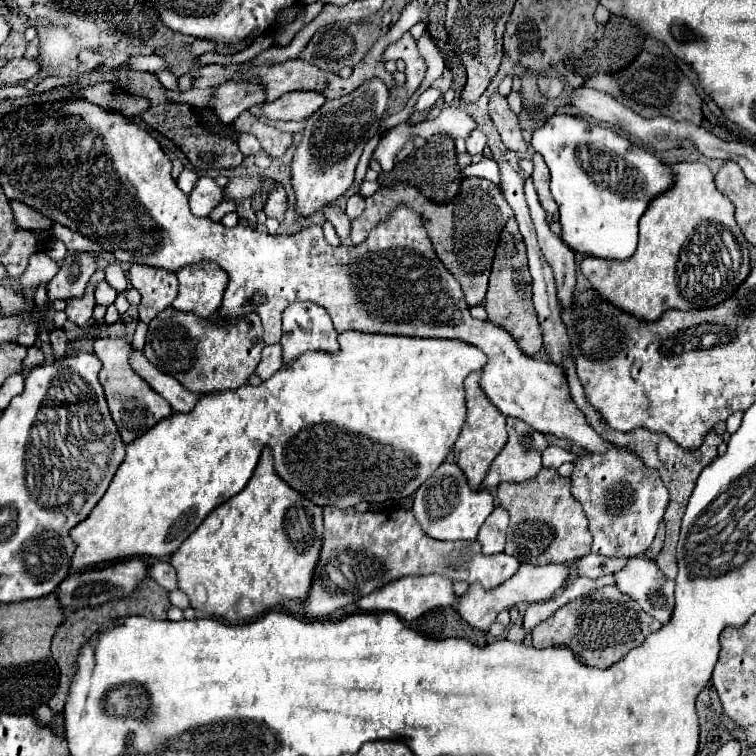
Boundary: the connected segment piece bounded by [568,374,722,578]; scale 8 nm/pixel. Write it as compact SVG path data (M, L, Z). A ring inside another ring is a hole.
M568 374L568 384L570 384L570 394L572 394L572 400L574 404L580 408L580 412L584 412L588 424L608 442L612 444L618 444L618 446L626 446L626 448L632 448L634 452L638 452L638 456L644 460L644 464L648 468L656 468L660 472L660 478L664 482L664 486L668 488L670 492L670 504L666 508L666 514L664 514L664 524L666 524L666 540L664 540L664 548L660 552L660 556L656 558L656 564L658 568L664 572L664 576L668 578L674 578L676 576L676 542L678 542L678 534L680 534L680 522L682 522L682 514L684 514L684 508L688 504L688 498L692 494L692 488L694 488L694 482L698 480L698 474L702 472L702 468L706 464L710 464L716 456L718 456L718 444L722 442L722 436L716 434L714 430L708 432L708 436L704 438L702 446L696 448L696 450L682 450L680 444L676 444L672 438L664 436L664 434L658 434L658 432L650 432L650 430L644 430L644 428L636 428L632 432L618 432L614 428L610 428L600 416L598 412L592 410L592 406L586 402L584 398L584 388L578 380L576 374Z

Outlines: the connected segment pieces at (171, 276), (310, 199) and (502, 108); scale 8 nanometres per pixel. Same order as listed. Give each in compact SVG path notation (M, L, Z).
M132 264L130 270L128 270L128 278L130 278L130 284L142 294L142 302L140 302L140 320L142 322L150 322L152 318L156 318L162 310L166 310L176 294L178 294L178 278L174 272L166 272L164 268L152 268L152 266L146 266L146 264Z
M372 78L352 94L338 100L326 100L304 126L302 140L294 152L290 174L294 188L294 210L300 218L310 218L320 208L332 204L354 184L354 170L366 142L374 136L380 116L386 110L388 88L382 80Z
M492 94L490 98L490 116L502 136L502 142L508 150L512 152L524 152L528 148L528 144L522 138L522 128L518 124L516 114L512 114L508 100L502 98L500 94Z

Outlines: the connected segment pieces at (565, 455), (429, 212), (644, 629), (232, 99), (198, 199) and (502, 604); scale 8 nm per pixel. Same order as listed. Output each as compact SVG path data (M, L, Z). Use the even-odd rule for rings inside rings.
M549 445L544 452L542 452L542 466L544 468L558 468L560 464L564 462L572 462L576 460L576 454L574 452L568 452L568 450L562 450L560 446Z
M464 178L458 196L448 204L430 202L410 184L382 188L374 196L366 198L364 214L352 220L352 234L350 234L352 244L362 244L368 238L370 230L376 228L376 224L388 220L392 210L400 204L406 204L420 214L424 228L428 232L428 238L432 240L434 252L438 254L442 264L454 274L454 278L462 284L466 304L478 306L486 296L488 276L490 276L490 268L494 260L494 250L500 240L500 232L506 226L508 218L514 215L500 188L489 180ZM476 210L480 212L480 216L476 216Z
M604 586L562 606L552 618L540 622L532 630L532 638L536 648L566 646L586 666L608 668L626 656L632 648L640 646L648 634L660 628L662 624L656 618L648 616L630 596L622 594L614 586Z
M230 80L214 88L210 110L222 120L222 124L232 124L240 112L262 102L264 102L264 88L256 80L252 82Z
M202 176L190 194L190 208L196 216L208 216L224 200L224 190L210 176Z
M522 564L516 572L516 576L512 576L512 580L506 580L504 584L500 584L500 588L490 588L484 590L480 588L480 584L470 584L468 592L462 594L456 602L458 606L458 614L474 628L478 630L488 630L488 626L496 620L498 612L504 608L512 608L520 602L542 602L552 598L566 582L568 576L568 568L562 564L548 564L548 566L530 566L530 564Z

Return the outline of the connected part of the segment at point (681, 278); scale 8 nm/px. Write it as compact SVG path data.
M682 162L674 164L676 184L672 190L660 194L648 206L648 212L640 220L640 242L632 260L612 262L600 258L584 258L580 264L582 274L590 280L592 288L604 296L616 308L642 318L644 322L656 322L664 314L664 310L696 310L696 308L712 308L732 296L732 292L748 278L750 258L748 244L742 236L736 220L734 220L734 204L718 192L714 186L714 176L710 168L702 162Z

